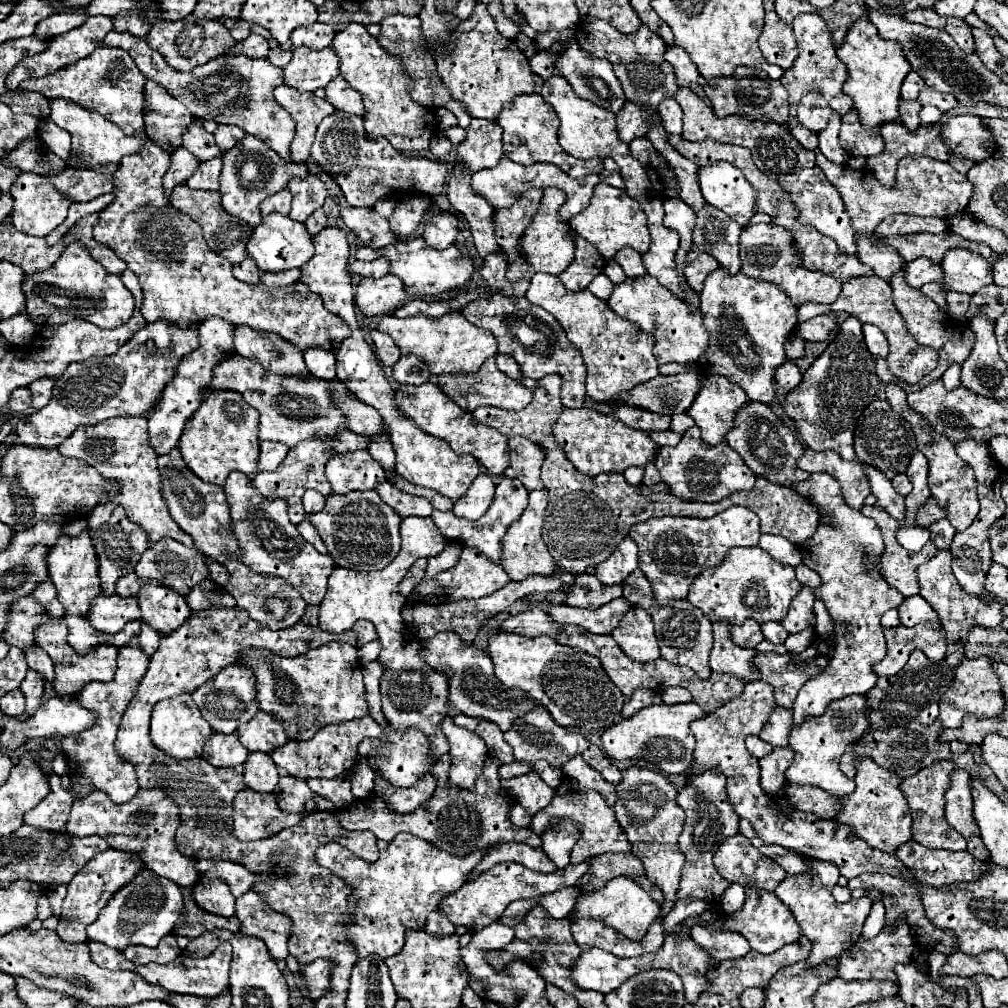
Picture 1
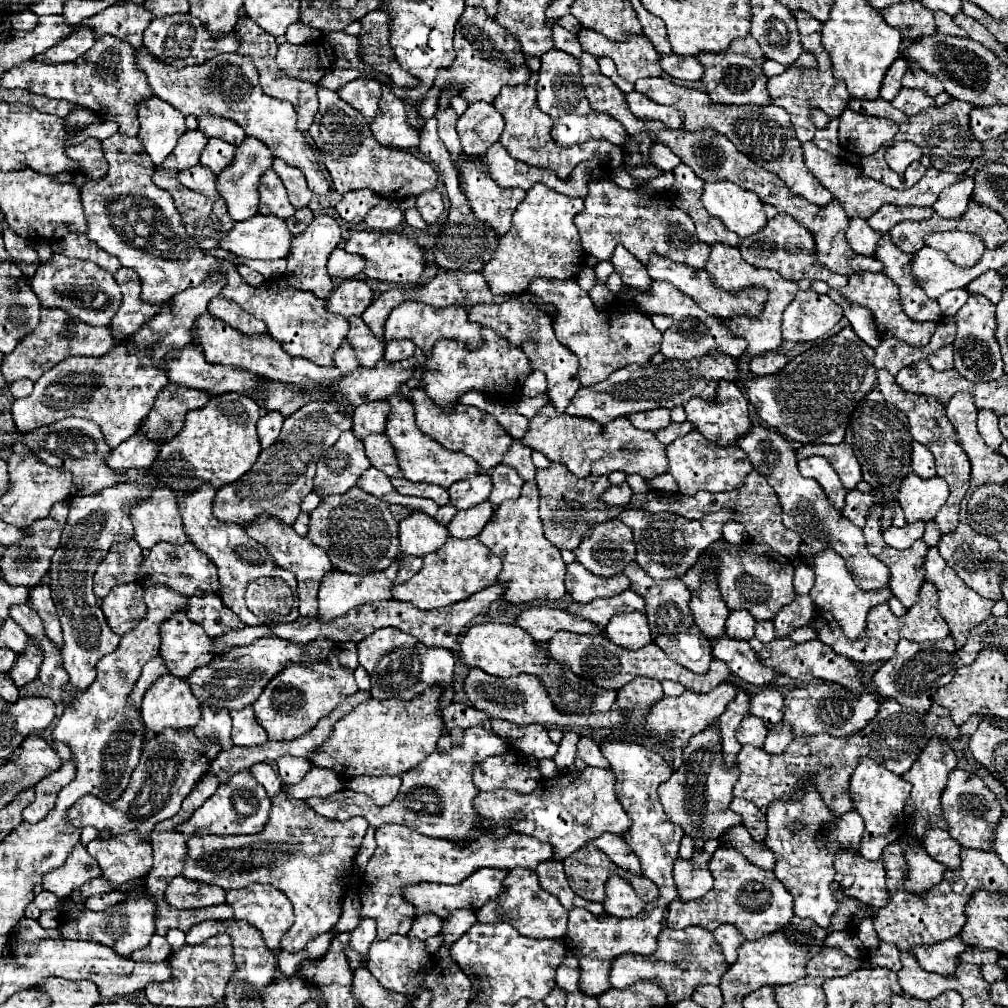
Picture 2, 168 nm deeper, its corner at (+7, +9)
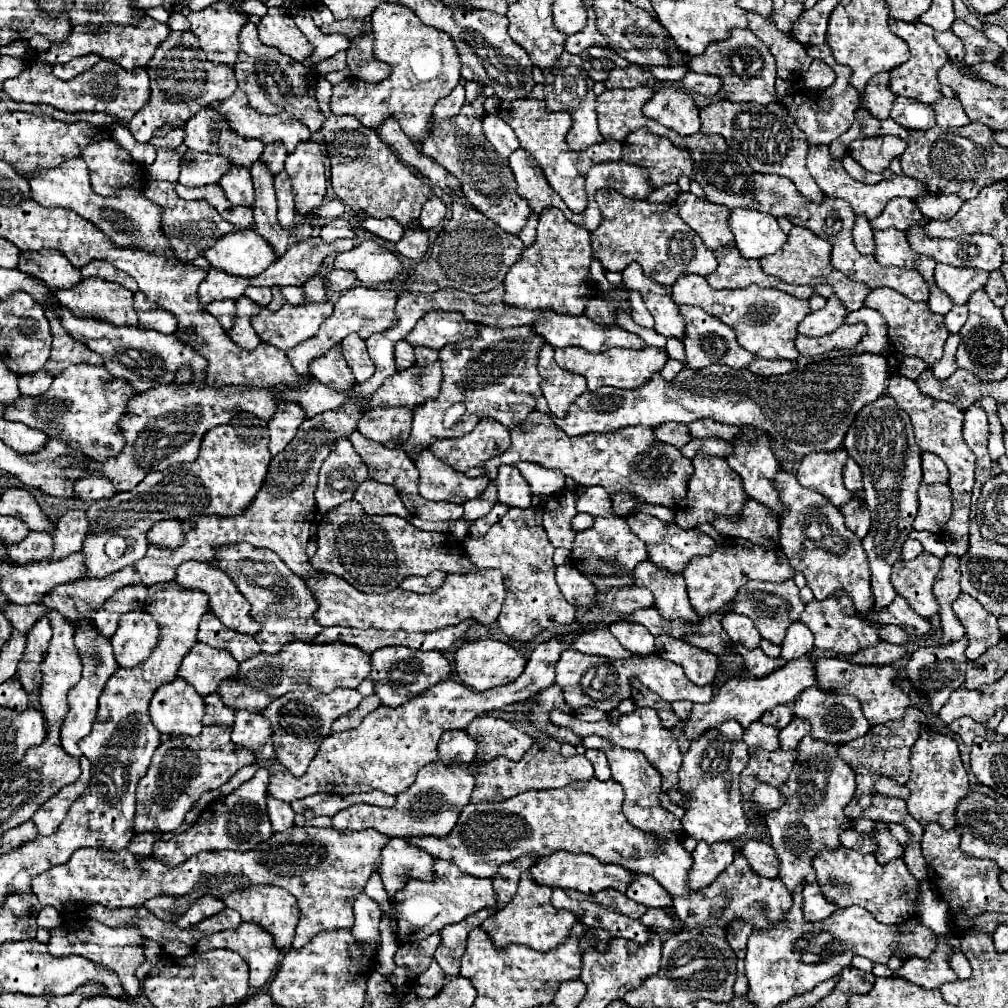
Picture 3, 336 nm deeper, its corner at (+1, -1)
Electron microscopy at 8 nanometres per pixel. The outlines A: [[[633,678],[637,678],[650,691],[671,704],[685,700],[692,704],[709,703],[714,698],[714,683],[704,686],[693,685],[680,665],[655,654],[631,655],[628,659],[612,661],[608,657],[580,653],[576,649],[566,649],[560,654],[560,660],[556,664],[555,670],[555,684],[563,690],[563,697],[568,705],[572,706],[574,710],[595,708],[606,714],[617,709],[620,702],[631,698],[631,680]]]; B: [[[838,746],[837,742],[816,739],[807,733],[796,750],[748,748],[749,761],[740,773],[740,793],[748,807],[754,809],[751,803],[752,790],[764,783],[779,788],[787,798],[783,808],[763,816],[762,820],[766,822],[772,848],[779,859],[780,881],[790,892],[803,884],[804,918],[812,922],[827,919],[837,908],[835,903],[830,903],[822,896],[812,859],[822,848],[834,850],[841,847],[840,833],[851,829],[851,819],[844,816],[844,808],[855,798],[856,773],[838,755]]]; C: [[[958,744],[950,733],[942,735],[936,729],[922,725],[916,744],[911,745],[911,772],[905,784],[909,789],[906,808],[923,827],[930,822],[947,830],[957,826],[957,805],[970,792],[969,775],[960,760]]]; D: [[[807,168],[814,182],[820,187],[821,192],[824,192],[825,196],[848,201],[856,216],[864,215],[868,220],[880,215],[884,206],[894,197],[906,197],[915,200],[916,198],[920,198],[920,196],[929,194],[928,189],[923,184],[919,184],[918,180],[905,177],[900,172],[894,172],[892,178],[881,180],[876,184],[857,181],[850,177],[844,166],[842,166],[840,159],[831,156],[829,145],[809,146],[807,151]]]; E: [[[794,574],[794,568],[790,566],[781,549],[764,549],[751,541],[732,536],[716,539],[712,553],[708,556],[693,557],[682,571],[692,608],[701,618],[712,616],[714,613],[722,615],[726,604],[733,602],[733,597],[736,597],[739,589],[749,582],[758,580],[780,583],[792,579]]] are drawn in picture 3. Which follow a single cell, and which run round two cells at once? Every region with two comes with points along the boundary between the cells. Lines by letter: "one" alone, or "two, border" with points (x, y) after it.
A: one
B: two, border (795, 750), (793, 764), (785, 781), (778, 787)
C: one
D: one
E: one

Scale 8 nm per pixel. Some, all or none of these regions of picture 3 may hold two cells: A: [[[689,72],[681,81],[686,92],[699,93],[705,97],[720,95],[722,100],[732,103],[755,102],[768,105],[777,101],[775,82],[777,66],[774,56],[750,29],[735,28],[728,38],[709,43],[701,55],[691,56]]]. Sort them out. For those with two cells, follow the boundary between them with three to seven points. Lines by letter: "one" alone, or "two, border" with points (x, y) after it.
A: two, border (689, 70), (717, 75), (721, 79), (721, 86), (717, 94)

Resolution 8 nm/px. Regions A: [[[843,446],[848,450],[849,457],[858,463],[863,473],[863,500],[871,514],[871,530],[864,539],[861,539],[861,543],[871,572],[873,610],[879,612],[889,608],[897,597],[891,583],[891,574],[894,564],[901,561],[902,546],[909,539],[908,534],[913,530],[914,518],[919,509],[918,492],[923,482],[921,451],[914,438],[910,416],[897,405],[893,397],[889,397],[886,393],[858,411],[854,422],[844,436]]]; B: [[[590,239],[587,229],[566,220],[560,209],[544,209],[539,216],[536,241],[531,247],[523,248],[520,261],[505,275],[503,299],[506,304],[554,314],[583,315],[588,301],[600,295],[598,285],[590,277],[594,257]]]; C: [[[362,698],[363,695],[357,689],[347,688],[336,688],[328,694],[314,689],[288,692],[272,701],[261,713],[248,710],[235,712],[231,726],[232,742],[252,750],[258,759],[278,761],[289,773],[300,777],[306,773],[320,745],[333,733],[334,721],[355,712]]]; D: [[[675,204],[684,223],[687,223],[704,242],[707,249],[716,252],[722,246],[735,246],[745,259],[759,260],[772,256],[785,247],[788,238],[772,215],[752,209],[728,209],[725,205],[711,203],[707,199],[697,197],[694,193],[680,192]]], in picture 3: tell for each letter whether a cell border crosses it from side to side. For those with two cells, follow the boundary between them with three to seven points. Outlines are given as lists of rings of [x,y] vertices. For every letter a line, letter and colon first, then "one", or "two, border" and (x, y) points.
A: one
B: one
C: two, border (261, 713), (271, 725), (271, 738), (275, 759)
D: two, border (730, 209), (728, 224), (734, 244)

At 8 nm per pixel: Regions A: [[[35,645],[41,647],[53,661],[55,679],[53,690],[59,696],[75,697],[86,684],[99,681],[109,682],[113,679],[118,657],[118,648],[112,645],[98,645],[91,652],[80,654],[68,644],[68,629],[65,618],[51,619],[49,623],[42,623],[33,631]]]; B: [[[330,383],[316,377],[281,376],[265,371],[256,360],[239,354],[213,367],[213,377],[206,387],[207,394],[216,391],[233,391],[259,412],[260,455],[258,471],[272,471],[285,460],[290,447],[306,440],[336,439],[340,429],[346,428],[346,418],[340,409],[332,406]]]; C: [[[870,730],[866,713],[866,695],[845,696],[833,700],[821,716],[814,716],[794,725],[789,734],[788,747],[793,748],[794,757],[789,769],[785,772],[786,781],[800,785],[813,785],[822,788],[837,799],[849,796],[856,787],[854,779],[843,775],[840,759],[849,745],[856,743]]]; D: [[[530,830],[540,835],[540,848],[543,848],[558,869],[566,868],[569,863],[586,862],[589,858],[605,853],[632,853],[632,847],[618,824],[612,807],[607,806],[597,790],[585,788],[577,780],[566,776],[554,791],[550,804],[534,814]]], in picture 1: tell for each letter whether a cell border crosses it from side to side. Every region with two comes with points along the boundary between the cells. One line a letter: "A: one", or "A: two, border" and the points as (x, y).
A: one
B: two, border (260, 441), (282, 442), (289, 447)
C: one
D: two, border (540, 835), (557, 820), (569, 819), (580, 830), (580, 836), (569, 855), (570, 862)

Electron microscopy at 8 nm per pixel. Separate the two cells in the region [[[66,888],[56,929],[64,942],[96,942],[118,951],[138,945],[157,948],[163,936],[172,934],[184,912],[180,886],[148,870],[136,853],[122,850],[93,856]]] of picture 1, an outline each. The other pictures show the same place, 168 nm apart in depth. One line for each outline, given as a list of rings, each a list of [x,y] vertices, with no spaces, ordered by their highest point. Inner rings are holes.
[[[110,849],[93,856],[93,859],[89,860],[81,868],[81,871],[75,874],[73,880],[70,880],[69,884],[66,885],[66,896],[61,906],[56,929],[59,938],[64,942],[88,943],[87,927],[94,924],[101,910],[105,908],[112,896],[120,888],[132,882],[137,877],[138,872],[145,868],[145,863],[136,853]]]
[[[146,867],[138,872],[132,882],[112,896],[94,924],[87,927],[88,942],[105,944],[105,947],[118,951],[127,946],[138,945],[157,948],[163,936],[172,934],[182,912],[184,912],[184,901],[180,886],[169,879],[157,876]]]

